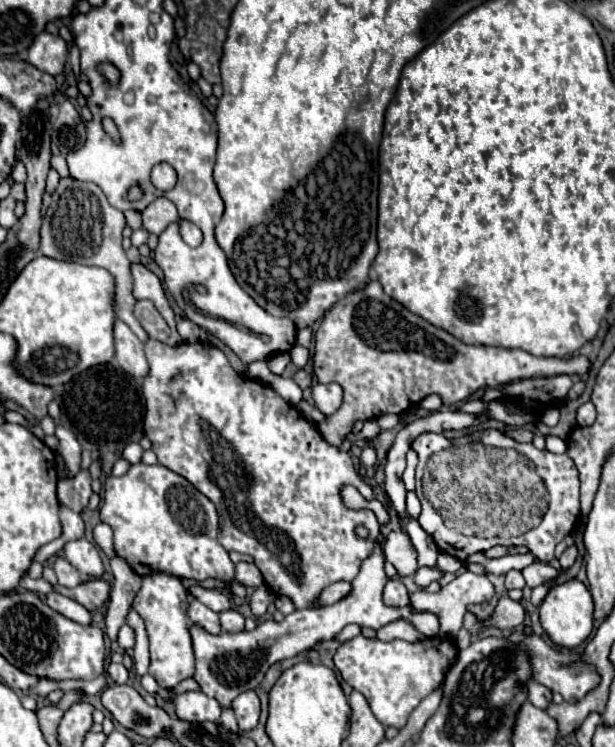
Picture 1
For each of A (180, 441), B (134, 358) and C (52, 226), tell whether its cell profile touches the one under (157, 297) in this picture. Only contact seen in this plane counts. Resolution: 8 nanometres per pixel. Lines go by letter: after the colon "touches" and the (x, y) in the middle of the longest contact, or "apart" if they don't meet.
A: touches (173, 345)
B: apart
C: touches (130, 283)

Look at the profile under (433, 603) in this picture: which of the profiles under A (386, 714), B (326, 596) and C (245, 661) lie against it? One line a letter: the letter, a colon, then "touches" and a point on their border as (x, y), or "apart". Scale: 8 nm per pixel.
A: touches (446, 636)
B: apart
C: touches (431, 612)

